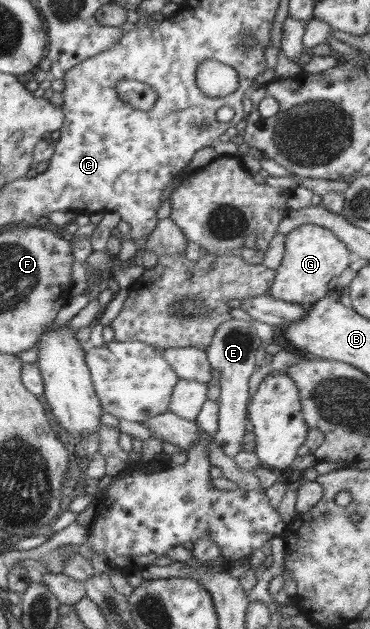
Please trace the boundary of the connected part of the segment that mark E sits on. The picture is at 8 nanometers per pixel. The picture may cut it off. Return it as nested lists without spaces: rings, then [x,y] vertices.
[[[233,317],[217,326],[213,340],[206,350],[210,366],[219,373],[216,381],[221,387],[218,399],[218,429],[212,437],[212,442],[219,445],[227,456],[233,458],[238,452],[243,451],[243,436],[247,432],[245,424],[248,421],[247,400],[250,399],[249,378],[257,370],[255,353],[263,346],[265,344],[257,336],[251,322]]]

